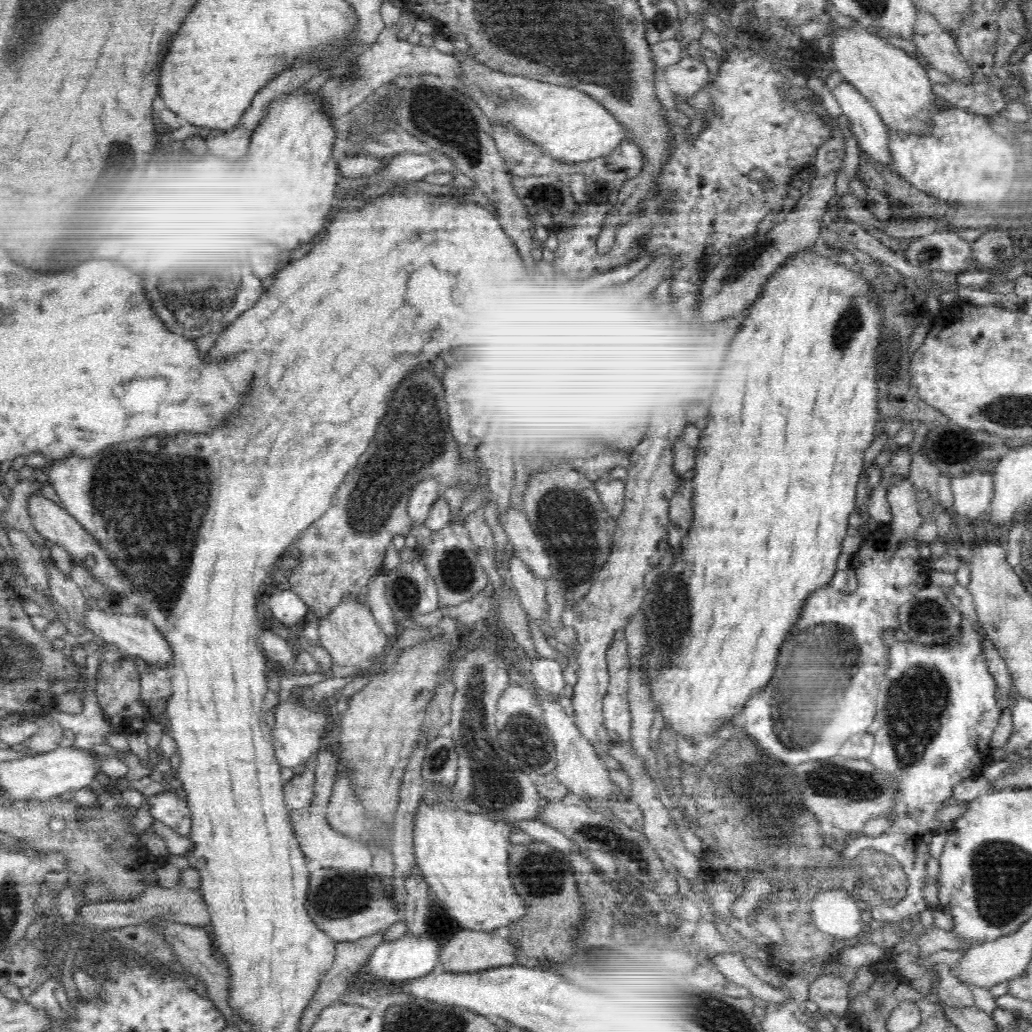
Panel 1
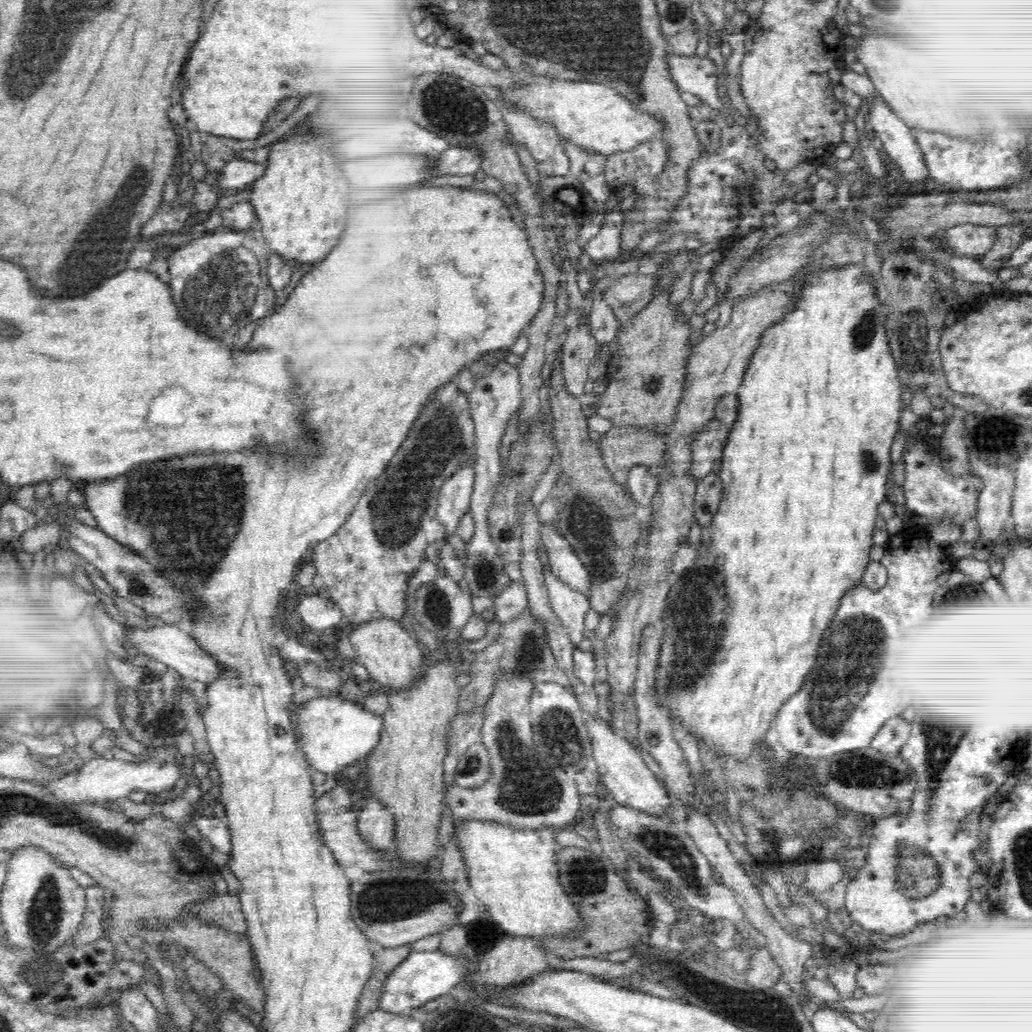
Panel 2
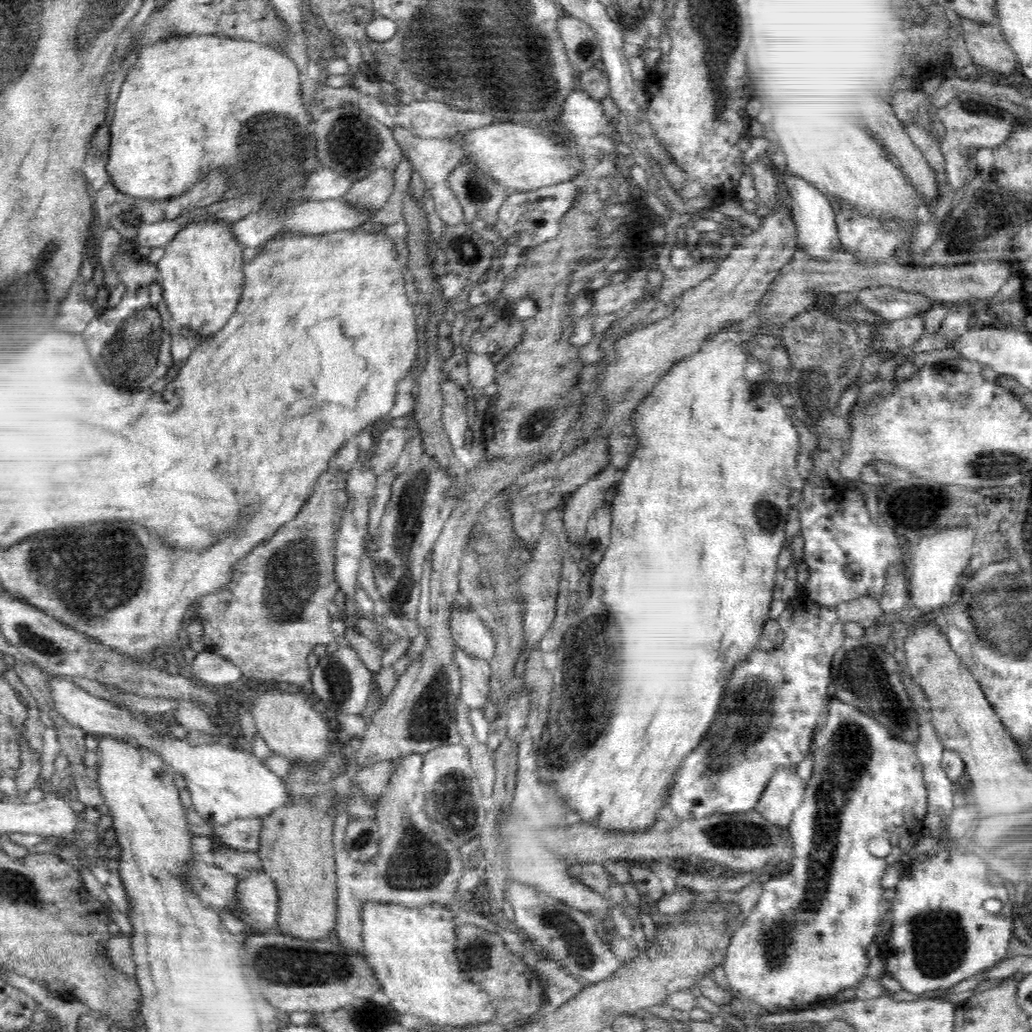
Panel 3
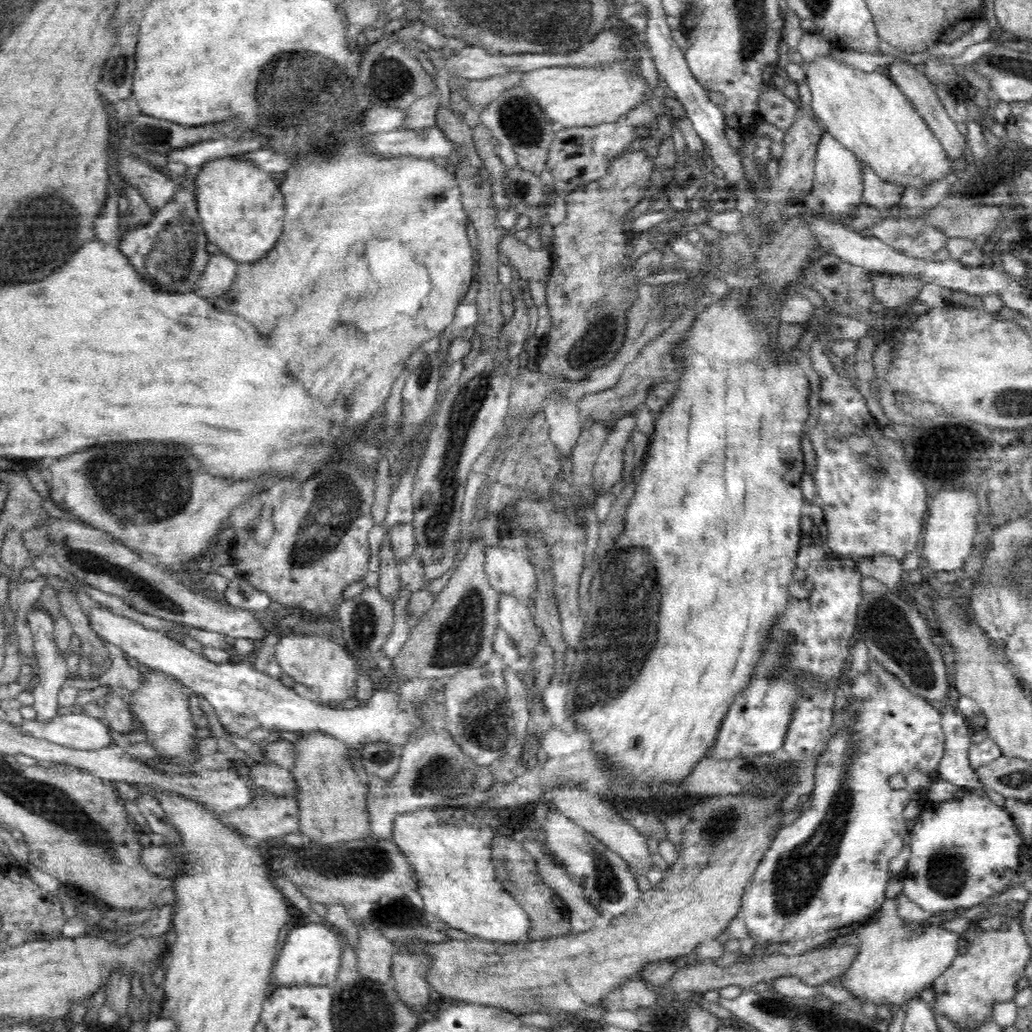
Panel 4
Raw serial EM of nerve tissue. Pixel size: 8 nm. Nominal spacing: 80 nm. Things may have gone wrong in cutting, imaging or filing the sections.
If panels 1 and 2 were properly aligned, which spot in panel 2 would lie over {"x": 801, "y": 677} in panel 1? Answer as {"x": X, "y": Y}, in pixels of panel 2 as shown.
{"x": 834, "y": 668}

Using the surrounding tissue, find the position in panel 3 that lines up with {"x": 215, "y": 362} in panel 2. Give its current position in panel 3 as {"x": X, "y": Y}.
{"x": 121, "y": 426}

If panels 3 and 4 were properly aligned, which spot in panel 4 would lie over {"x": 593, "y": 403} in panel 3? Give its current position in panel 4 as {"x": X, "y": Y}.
{"x": 626, "y": 343}

